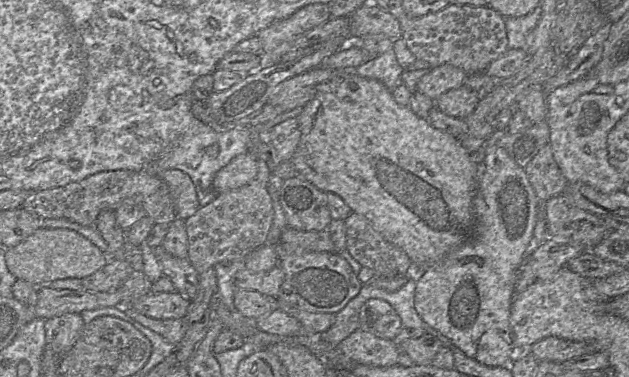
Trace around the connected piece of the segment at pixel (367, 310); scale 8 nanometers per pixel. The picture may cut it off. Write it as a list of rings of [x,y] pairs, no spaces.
[[[369,299],[359,313],[359,329],[381,339],[393,340],[403,328],[395,309],[385,300]]]

